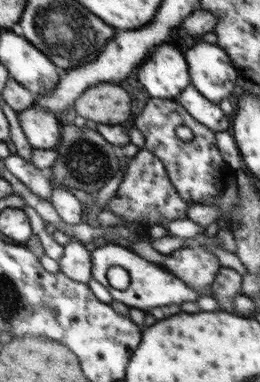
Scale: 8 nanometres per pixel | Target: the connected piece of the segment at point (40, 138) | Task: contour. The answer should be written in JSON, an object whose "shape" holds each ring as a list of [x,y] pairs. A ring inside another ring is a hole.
{"shape":[[[34,104],[24,111],[17,112],[17,116],[24,135],[33,148],[52,150],[62,141],[55,113]]]}

